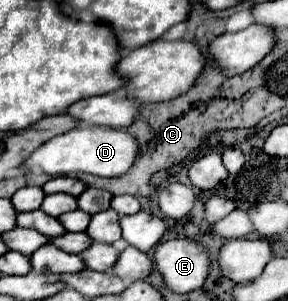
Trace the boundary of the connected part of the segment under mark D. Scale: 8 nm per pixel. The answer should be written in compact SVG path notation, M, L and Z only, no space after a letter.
M85 125L73 129L65 135L53 137L51 141L43 143L31 157L25 161L25 169L39 165L47 175L79 175L79 173L93 173L99 177L119 177L125 175L139 153L137 139L127 133L125 129L111 129L99 125Z

